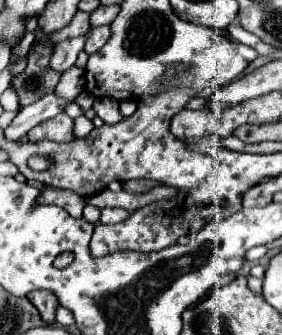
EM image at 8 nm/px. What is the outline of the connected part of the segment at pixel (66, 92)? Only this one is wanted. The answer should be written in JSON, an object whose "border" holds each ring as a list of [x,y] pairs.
{"border":[[[73,66],[61,76],[61,82],[55,88],[55,96],[65,98],[65,100],[75,100],[79,92],[83,92],[83,88],[85,88],[85,72]]]}

